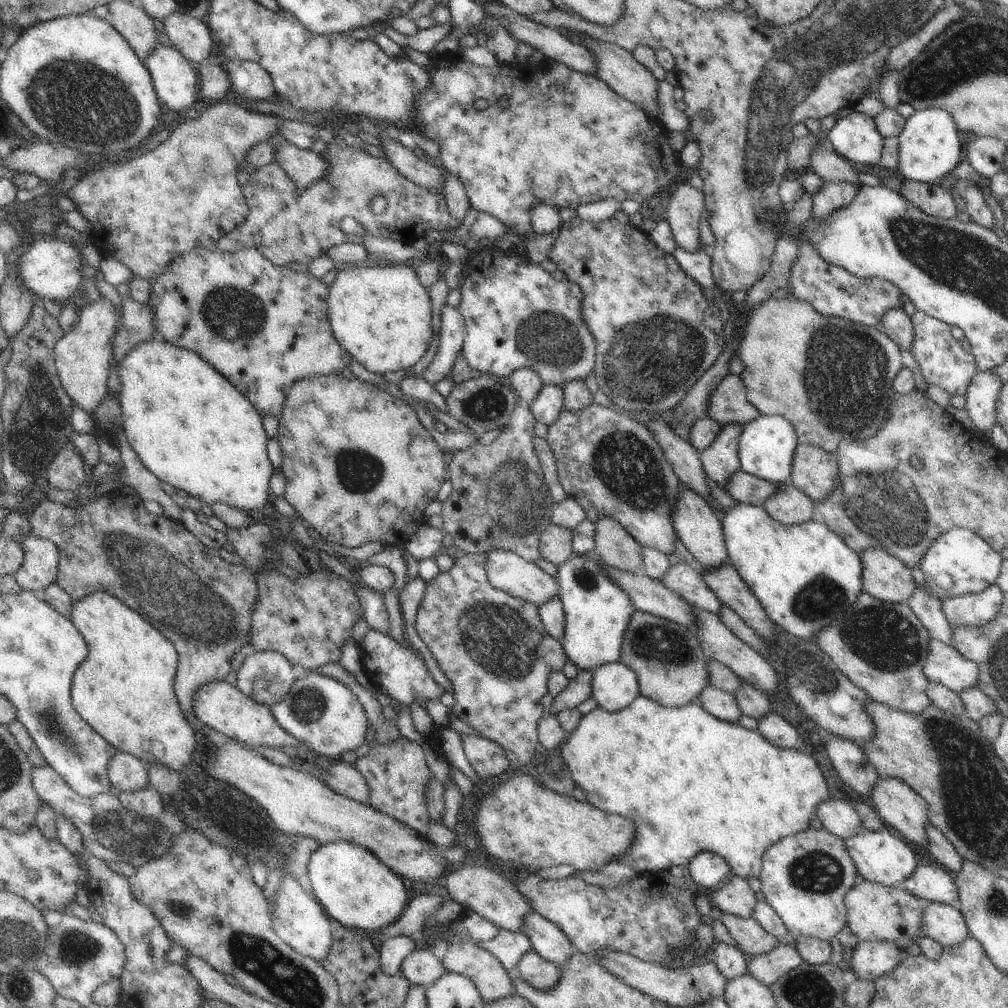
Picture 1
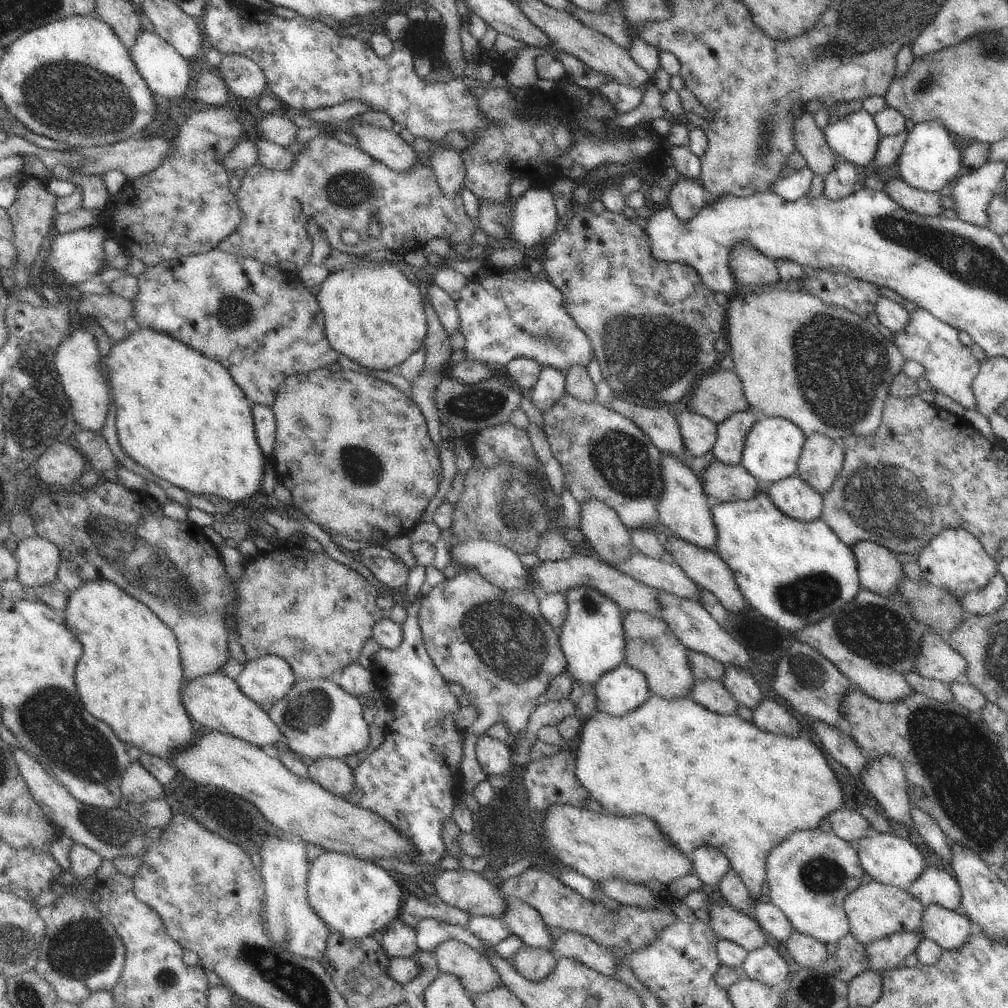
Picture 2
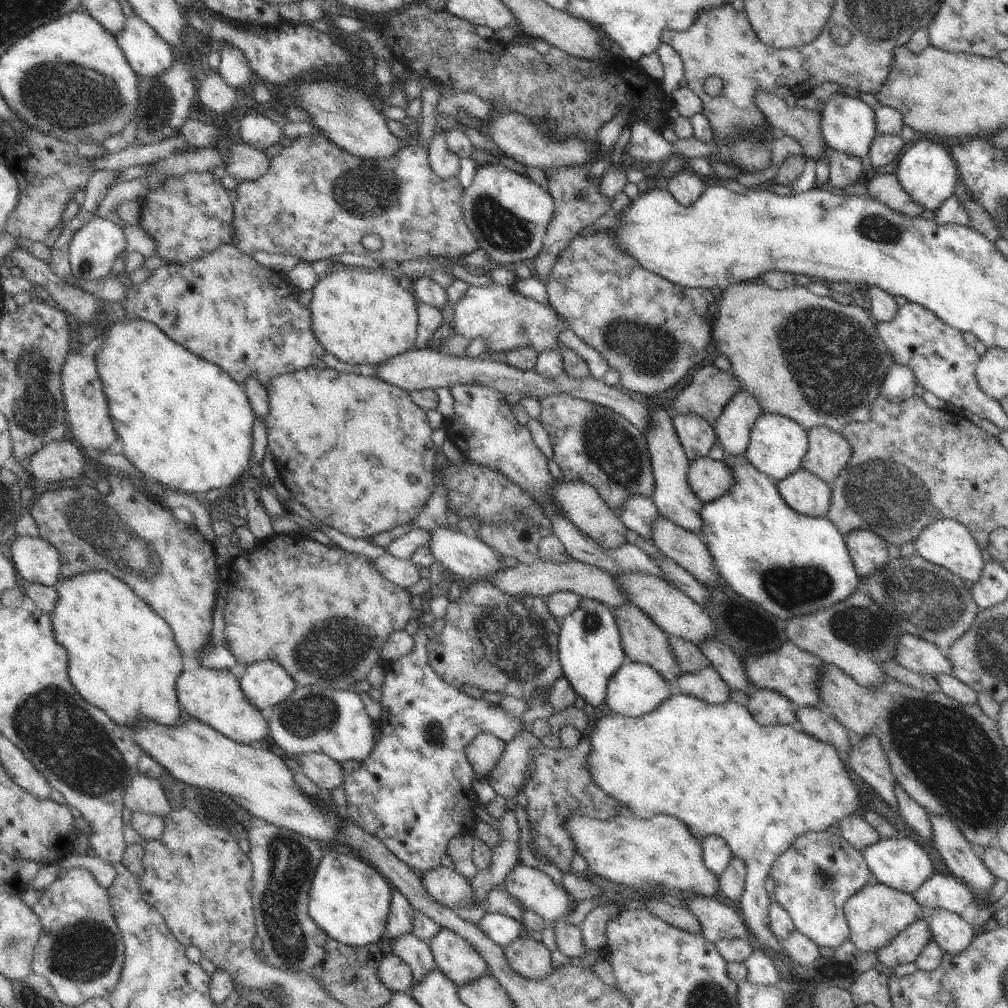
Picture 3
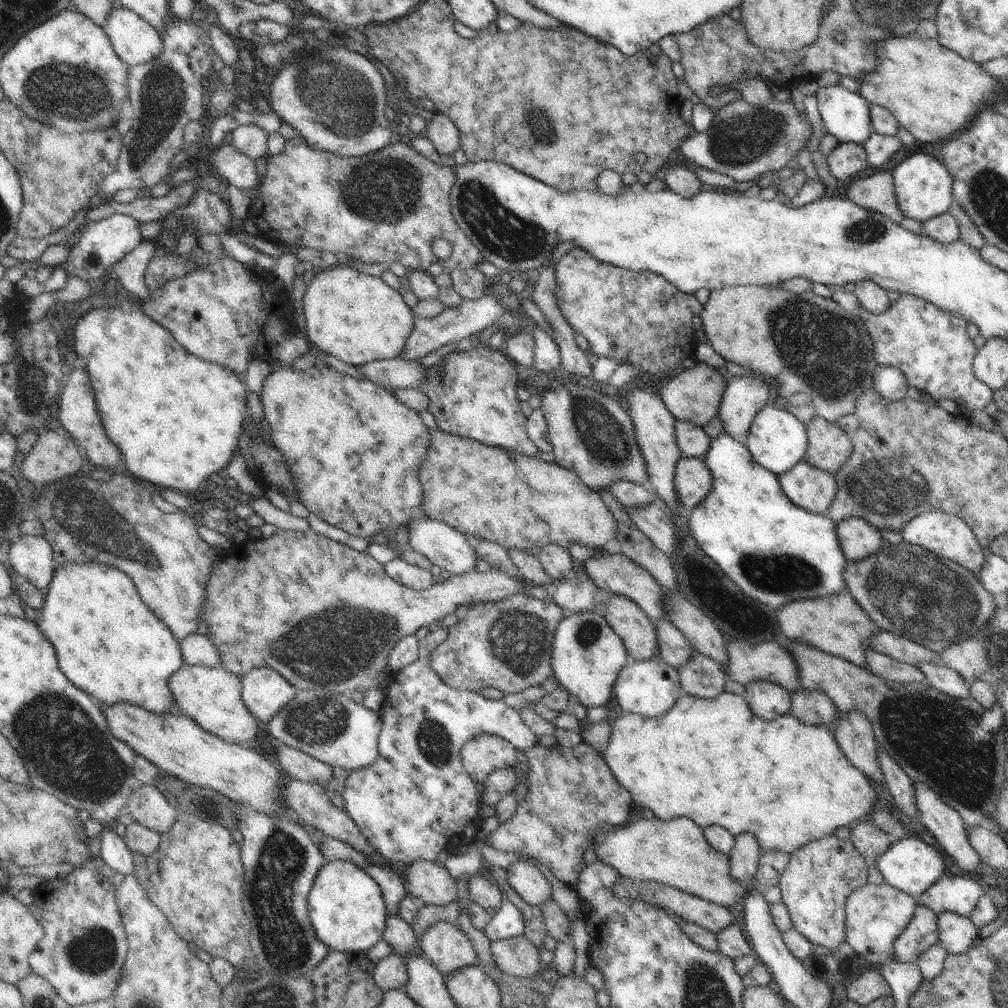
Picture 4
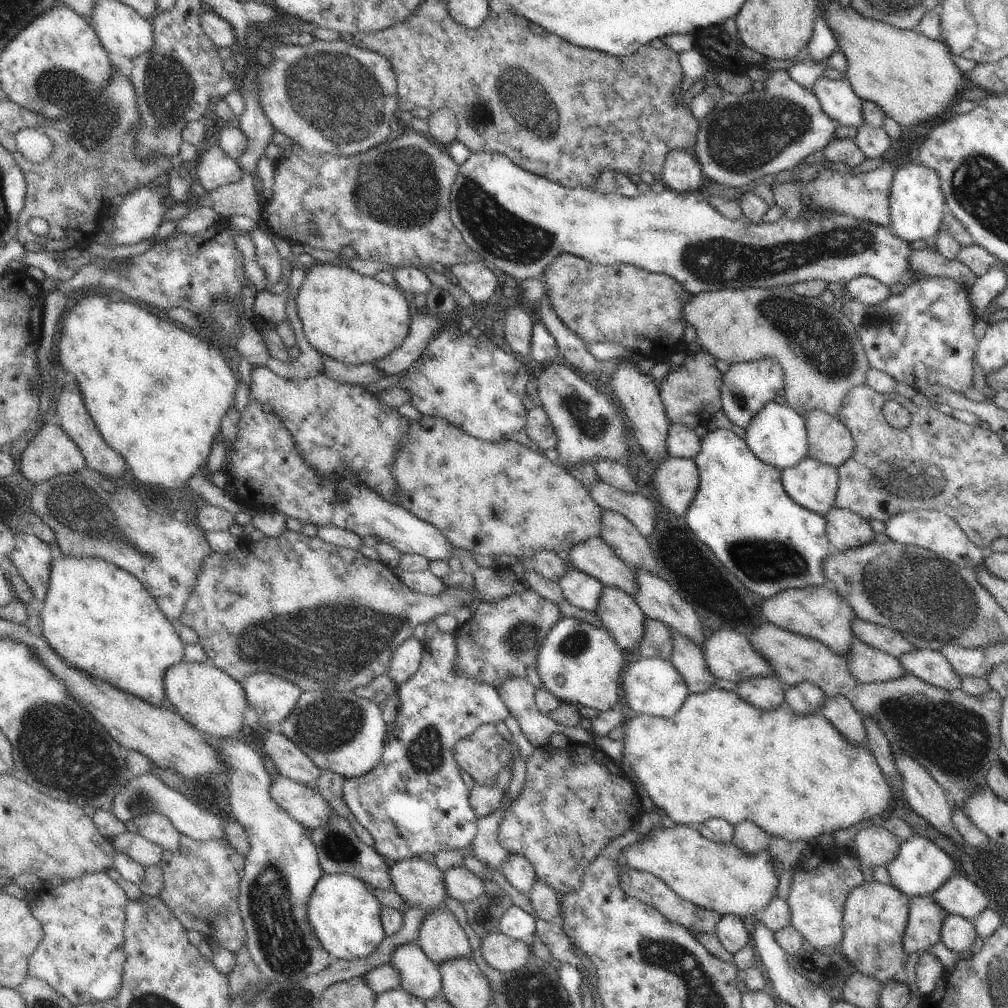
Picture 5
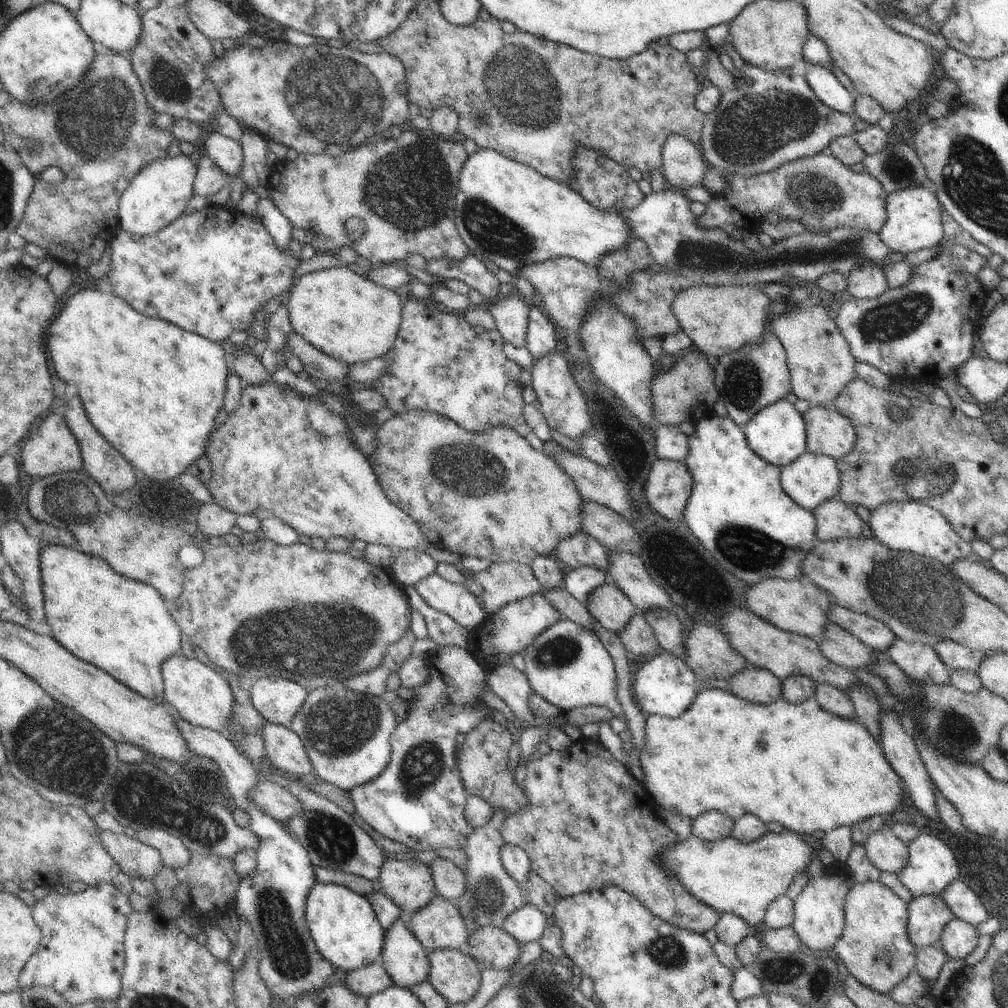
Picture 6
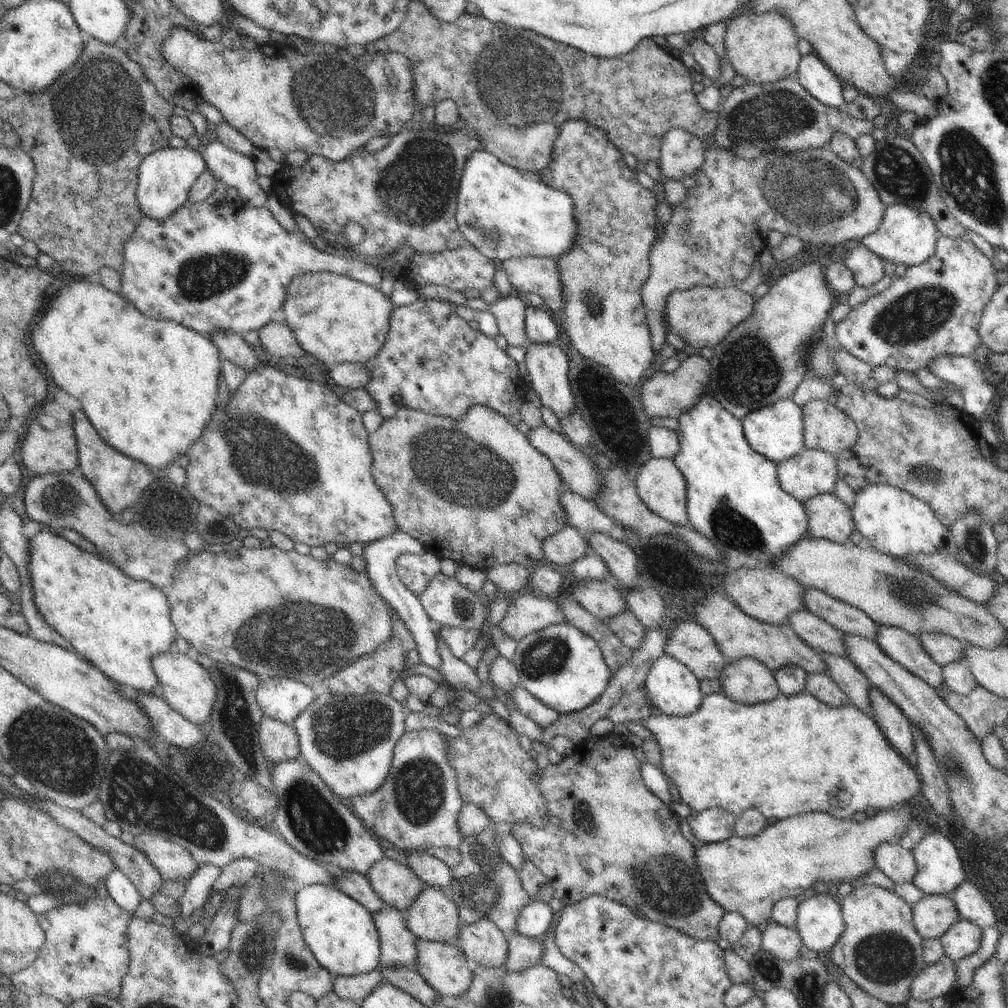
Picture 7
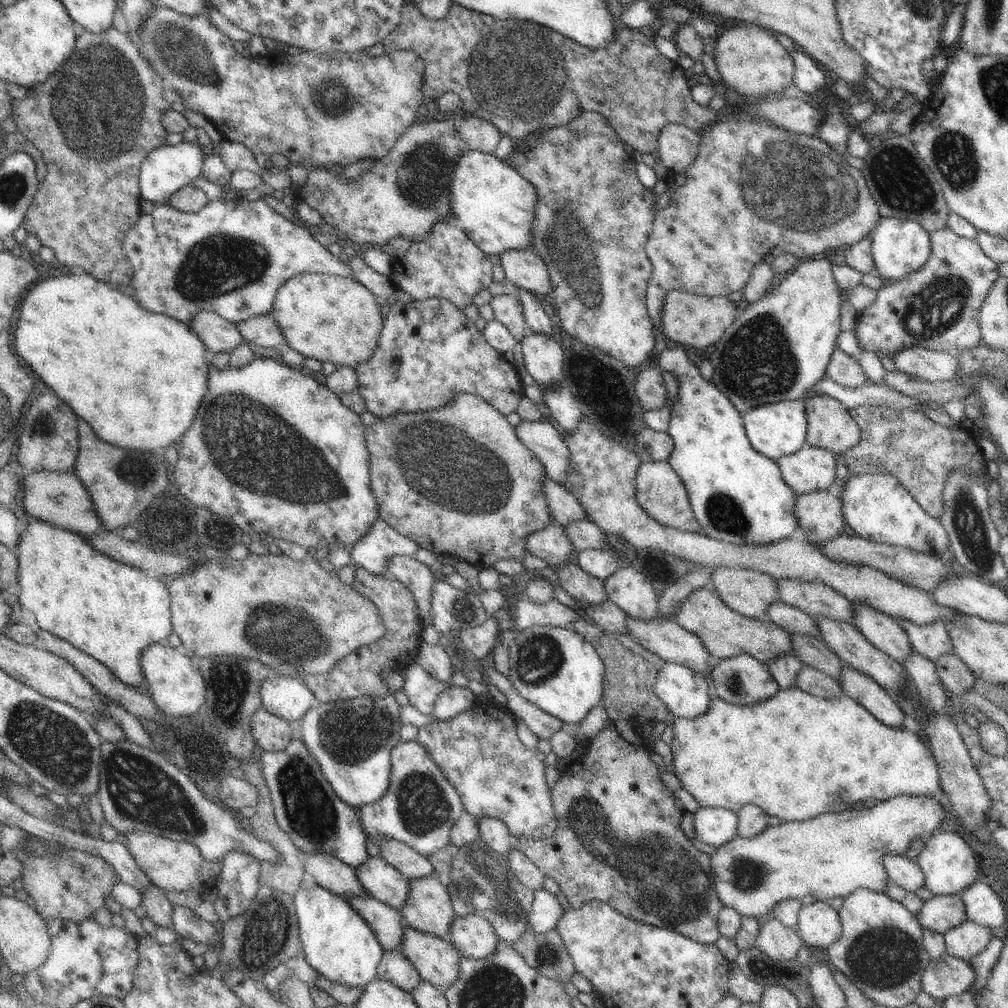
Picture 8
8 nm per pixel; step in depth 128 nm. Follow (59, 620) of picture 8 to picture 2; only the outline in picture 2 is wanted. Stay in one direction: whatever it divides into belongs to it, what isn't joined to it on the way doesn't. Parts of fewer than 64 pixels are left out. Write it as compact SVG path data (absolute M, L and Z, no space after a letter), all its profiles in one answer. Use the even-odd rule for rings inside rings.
M95 579L69 593L65 624L84 646L81 660L75 669L77 696L84 709L102 720L117 740L159 758L170 760L173 755L194 745L194 729L183 704L183 669L179 645L174 632L145 605L132 599L116 584Z

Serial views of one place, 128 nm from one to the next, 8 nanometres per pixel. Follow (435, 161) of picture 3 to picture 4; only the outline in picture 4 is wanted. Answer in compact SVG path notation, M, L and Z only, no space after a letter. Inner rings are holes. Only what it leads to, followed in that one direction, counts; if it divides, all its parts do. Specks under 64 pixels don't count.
M442 112L434 113L433 120L428 122L425 136L440 156L454 155L460 148L458 128Z

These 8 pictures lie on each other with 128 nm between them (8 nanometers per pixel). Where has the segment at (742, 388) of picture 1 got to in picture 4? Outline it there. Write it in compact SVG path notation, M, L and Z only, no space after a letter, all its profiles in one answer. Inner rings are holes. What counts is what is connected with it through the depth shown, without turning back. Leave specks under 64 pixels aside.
M698 362L694 368L681 369L675 376L666 379L659 396L663 398L666 409L674 416L674 419L691 421L704 428L714 417L719 415L728 378L722 376L718 369L706 363Z

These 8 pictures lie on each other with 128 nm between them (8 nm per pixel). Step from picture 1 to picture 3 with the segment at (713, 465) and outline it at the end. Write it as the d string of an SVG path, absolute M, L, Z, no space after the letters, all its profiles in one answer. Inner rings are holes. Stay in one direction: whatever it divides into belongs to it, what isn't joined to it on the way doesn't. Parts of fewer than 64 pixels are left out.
M740 388L736 396L732 396L713 426L725 456L744 454L751 428L762 413L758 398L752 396L746 388Z

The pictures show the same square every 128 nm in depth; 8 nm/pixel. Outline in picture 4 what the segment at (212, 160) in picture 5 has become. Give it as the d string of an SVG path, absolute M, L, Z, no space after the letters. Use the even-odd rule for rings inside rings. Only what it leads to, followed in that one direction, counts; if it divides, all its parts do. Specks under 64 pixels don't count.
M227 142L215 148L211 172L219 174L224 182L248 193L252 192L260 181L256 162Z

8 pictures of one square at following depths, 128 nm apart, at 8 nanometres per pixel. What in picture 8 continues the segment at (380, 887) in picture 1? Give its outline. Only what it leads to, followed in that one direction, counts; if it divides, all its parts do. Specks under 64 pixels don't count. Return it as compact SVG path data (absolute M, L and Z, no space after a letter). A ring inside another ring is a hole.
M315 885L314 887L301 887L294 894L293 904L298 920L299 942L305 960L313 970L324 979L343 983L352 987L366 987L371 981L376 980L377 969L384 951L380 942L368 924L355 912L353 907L343 897L331 894L326 888Z

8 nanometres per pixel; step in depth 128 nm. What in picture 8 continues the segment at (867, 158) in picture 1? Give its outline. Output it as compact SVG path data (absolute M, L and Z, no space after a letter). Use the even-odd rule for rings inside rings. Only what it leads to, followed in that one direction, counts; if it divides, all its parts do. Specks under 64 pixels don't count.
M800 48L795 49L790 54L795 63L793 84L810 96L818 95L827 84L825 75L828 72L819 68L816 61L808 54L805 54Z

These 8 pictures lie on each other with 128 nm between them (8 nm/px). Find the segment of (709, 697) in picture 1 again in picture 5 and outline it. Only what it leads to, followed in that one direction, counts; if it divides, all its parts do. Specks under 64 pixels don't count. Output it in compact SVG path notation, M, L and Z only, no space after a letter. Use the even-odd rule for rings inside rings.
M673 631L670 656L672 664L682 674L690 695L706 692L715 686L716 677L710 674L702 649L690 636Z

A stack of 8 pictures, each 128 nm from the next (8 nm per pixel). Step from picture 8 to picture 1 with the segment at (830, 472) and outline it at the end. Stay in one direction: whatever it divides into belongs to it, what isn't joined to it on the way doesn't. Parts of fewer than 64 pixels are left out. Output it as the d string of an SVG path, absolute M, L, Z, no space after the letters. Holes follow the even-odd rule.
M790 484L782 485L779 492L763 505L763 510L783 526L792 527L817 518L816 504Z

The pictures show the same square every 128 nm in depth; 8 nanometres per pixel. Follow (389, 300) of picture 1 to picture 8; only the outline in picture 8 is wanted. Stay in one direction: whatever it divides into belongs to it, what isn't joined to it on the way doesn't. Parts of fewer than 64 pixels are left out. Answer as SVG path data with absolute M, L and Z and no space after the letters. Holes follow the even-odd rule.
M307 271L290 278L278 290L272 313L292 349L322 363L333 363L337 368L343 365L356 368L368 361L376 351L384 321L380 308L379 299L353 277L313 274Z

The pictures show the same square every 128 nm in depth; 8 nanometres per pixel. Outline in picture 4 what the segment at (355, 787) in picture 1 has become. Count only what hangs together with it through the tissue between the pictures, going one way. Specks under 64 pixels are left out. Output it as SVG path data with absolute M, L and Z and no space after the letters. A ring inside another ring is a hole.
M279 743L275 748L278 749L280 768L290 778L315 783L324 788L332 781L332 768L327 763L283 743Z

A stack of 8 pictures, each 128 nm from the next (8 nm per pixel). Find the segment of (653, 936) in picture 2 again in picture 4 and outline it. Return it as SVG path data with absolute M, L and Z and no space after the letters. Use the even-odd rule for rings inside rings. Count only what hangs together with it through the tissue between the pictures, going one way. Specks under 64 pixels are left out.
M520 860L506 870L508 884L526 904L540 907L552 899L552 886L534 864Z

